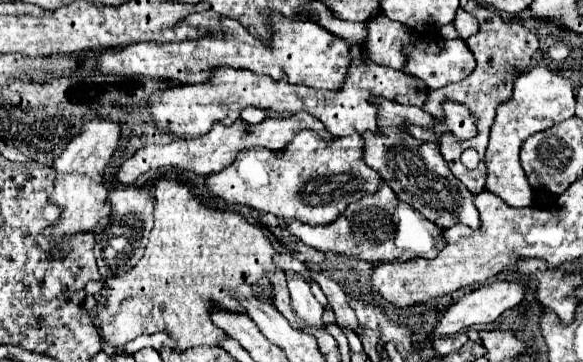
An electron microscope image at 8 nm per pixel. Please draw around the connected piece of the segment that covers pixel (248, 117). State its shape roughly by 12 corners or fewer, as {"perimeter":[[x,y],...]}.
{"perimeter":[[257,107],[243,109],[241,119],[255,125],[265,119]]}

